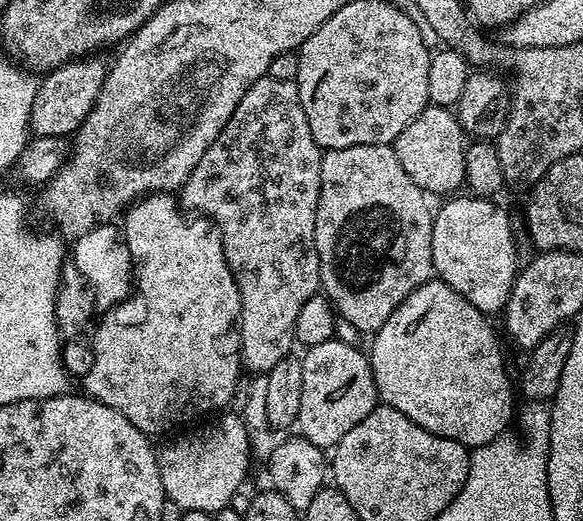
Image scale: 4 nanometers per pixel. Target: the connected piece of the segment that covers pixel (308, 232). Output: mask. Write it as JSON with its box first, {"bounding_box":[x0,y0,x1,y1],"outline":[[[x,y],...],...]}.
{"bounding_box":[180,76,323,375],"outline":[[[269,76],[256,80],[248,92],[236,104],[236,112],[224,124],[220,136],[212,140],[208,152],[200,156],[200,164],[192,168],[188,180],[180,187],[180,202],[187,211],[198,216],[205,216],[218,227],[222,234],[222,243],[226,259],[230,265],[232,276],[238,285],[240,300],[242,301],[242,316],[240,319],[240,362],[243,367],[250,369],[251,375],[267,375],[280,360],[295,349],[296,316],[300,316],[300,308],[304,308],[304,300],[308,300],[313,294],[319,293],[322,277],[320,276],[320,260],[316,252],[316,208],[320,196],[320,164],[322,163],[323,149],[316,144],[312,136],[312,128],[308,128],[308,116],[304,116],[304,104],[300,104],[300,92],[297,81],[288,79],[274,79]]]}

